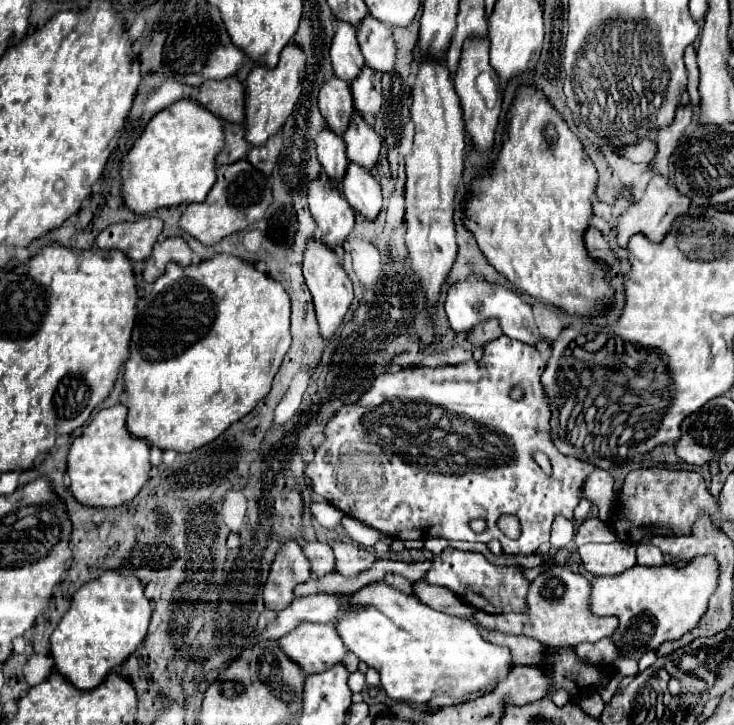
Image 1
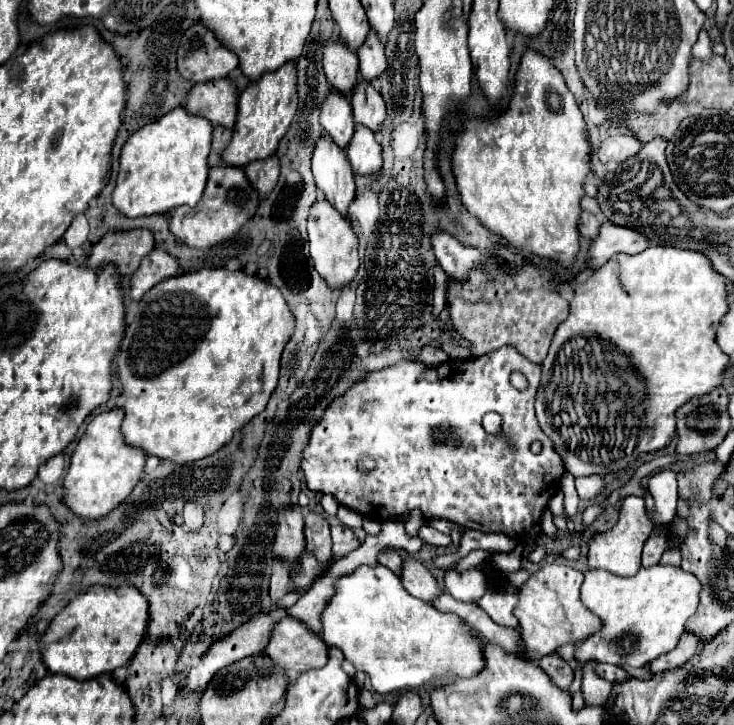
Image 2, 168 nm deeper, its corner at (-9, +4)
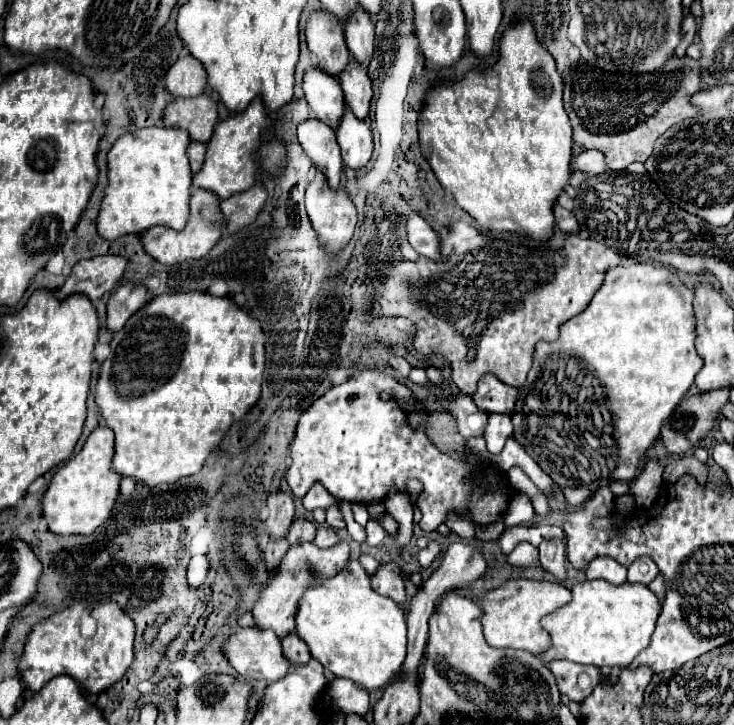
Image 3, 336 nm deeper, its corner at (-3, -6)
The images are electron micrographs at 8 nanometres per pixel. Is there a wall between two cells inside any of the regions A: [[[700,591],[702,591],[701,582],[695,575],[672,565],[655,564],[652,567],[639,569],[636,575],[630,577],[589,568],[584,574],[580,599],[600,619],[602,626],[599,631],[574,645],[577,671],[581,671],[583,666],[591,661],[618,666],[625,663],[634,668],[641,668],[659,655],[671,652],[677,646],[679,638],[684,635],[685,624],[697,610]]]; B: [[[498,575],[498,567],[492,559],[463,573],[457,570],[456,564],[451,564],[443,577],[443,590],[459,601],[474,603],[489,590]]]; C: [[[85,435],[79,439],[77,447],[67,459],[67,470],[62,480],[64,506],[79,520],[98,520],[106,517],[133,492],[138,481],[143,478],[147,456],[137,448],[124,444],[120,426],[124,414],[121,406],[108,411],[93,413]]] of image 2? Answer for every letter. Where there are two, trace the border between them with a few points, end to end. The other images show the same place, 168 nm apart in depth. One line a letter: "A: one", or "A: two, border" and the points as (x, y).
A: one
B: one
C: one

